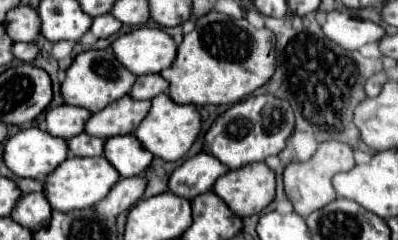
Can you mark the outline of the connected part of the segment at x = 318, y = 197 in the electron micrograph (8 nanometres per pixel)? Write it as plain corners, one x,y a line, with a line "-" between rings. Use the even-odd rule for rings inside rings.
325,141
319,145
317,153
305,161
305,163
289,163
283,171
283,183
285,183
285,193
287,199
293,203
295,213
299,213
301,217
311,215
315,209
321,209
323,205
331,203
333,199
337,199
337,193
331,185
331,179
335,173
341,171
349,171
355,167
353,161
353,149
341,141

